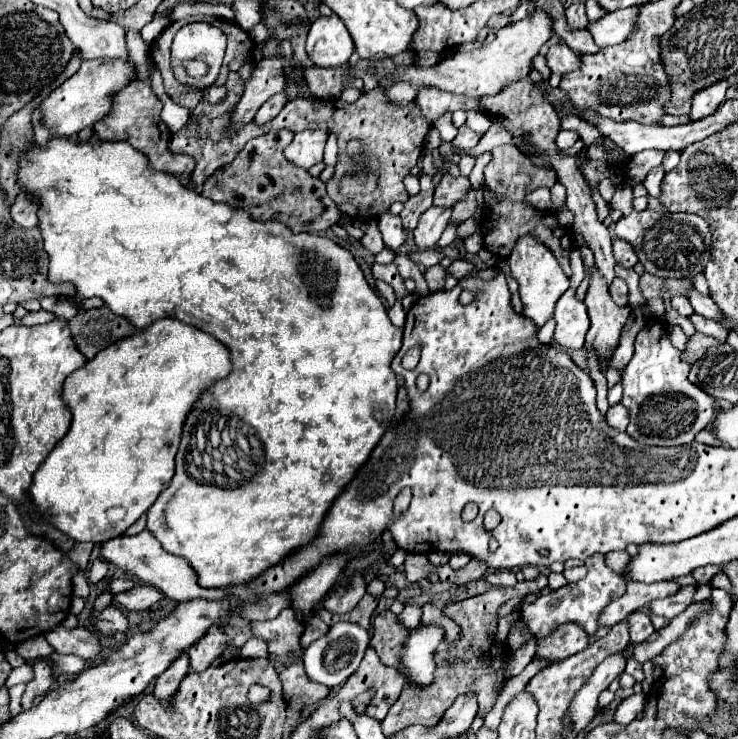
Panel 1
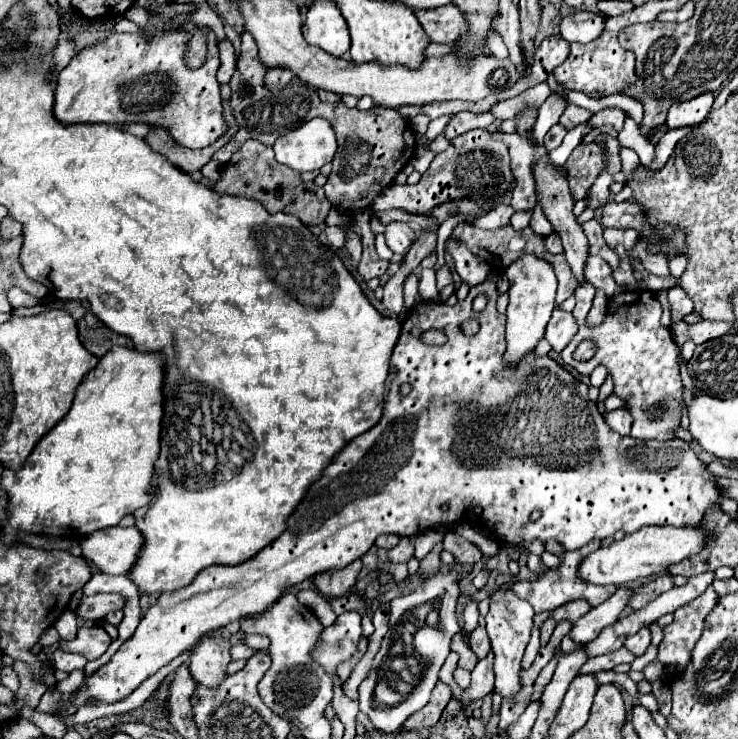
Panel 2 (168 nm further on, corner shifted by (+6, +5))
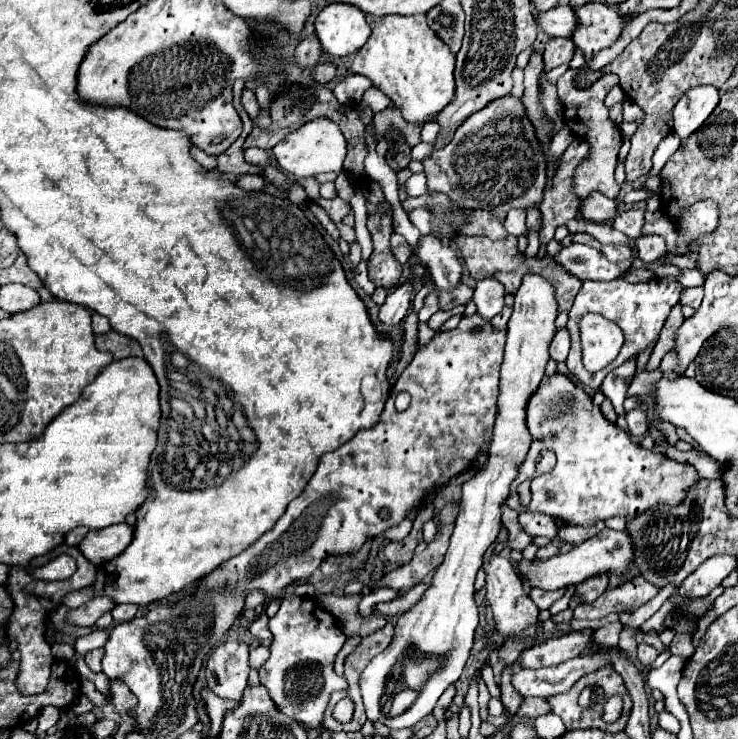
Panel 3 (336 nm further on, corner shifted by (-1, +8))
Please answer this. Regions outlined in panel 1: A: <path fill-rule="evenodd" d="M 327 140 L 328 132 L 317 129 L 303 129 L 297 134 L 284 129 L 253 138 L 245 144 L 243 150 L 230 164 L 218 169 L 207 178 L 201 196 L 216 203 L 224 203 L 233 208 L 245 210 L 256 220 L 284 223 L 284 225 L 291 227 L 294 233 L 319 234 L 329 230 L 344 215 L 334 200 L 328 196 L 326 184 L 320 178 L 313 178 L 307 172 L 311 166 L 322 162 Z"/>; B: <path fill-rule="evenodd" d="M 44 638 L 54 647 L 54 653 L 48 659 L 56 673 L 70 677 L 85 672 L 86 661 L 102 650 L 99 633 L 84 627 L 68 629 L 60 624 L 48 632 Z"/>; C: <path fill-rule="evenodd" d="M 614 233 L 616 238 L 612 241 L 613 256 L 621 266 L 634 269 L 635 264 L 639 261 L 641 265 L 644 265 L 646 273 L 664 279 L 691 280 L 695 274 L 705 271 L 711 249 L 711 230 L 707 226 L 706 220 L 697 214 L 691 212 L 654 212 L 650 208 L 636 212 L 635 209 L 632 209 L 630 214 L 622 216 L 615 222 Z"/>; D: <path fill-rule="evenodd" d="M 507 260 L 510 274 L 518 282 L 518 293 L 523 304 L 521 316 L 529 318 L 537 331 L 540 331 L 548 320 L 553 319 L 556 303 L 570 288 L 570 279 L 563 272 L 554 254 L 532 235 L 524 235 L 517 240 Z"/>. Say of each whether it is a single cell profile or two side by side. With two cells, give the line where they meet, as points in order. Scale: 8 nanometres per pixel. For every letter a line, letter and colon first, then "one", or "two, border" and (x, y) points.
A: two, border (294, 134), (283, 149), (283, 155), (296, 166), (303, 167), (306, 171)
B: two, border (55, 652), (79, 655), (85, 661)
C: two, border (616, 237), (627, 241), (639, 260)
D: one

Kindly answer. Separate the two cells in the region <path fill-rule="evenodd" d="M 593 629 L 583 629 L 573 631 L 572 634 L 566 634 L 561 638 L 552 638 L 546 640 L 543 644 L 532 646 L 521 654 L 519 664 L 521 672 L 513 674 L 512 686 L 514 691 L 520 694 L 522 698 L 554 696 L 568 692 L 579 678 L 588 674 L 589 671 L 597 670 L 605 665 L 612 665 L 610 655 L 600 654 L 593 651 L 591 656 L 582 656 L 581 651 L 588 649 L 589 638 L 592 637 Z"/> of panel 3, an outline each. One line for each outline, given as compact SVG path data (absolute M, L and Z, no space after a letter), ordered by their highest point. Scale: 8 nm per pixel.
M593 629L573 631L572 634L552 638L543 644L532 646L522 652L519 664L521 668L534 670L558 666L580 656L582 650L588 649L589 638L592 637L593 632Z
M593 651L591 656L576 656L558 666L538 670L524 669L512 676L514 691L522 698L554 696L568 692L589 671L612 665L610 655Z

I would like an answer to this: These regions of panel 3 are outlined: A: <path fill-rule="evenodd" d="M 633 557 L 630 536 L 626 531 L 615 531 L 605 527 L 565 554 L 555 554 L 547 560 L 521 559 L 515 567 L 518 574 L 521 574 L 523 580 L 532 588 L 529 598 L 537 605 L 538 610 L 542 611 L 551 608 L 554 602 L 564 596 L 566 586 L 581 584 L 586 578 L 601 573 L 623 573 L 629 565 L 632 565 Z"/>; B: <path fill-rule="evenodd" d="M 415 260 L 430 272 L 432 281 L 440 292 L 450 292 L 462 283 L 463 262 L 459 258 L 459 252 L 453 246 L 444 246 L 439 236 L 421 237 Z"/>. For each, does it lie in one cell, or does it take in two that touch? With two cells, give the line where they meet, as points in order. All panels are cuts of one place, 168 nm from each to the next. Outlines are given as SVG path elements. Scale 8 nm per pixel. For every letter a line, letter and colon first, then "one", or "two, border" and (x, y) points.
A: two, border (532, 589), (548, 590), (564, 589)
B: one

